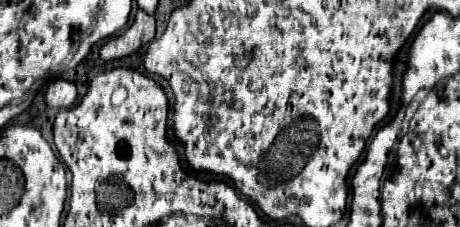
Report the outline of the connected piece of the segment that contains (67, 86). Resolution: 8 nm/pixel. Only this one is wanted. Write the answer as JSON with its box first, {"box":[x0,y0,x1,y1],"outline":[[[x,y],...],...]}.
{"box":[46,79,76,109],"outline":[[[56,79],[46,89],[46,105],[52,109],[72,107],[76,101],[76,85],[66,79]]]}

